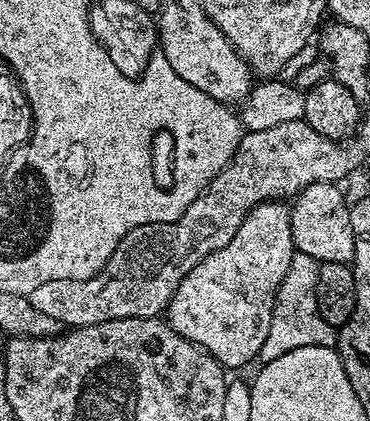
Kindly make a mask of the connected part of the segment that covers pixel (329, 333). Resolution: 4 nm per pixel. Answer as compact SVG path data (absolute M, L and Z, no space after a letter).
M305 252L293 253L286 277L279 284L274 310L271 314L270 331L258 357L261 363L273 361L301 346L333 347L337 343L336 330L329 326L319 311L319 300L316 296L318 272L319 263L312 256L306 255Z

